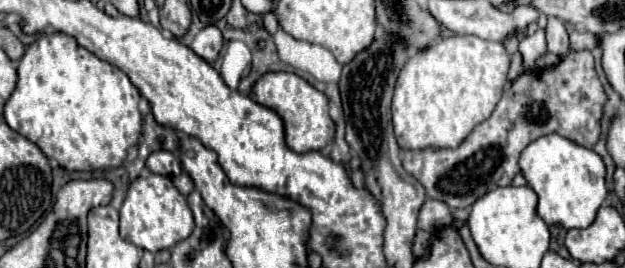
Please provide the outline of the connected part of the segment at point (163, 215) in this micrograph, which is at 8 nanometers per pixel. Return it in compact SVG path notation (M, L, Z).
M148 174L146 178L136 178L124 198L120 208L120 236L142 250L158 252L172 248L180 240L188 238L194 228L192 210L188 208L186 196L182 196L168 176Z

